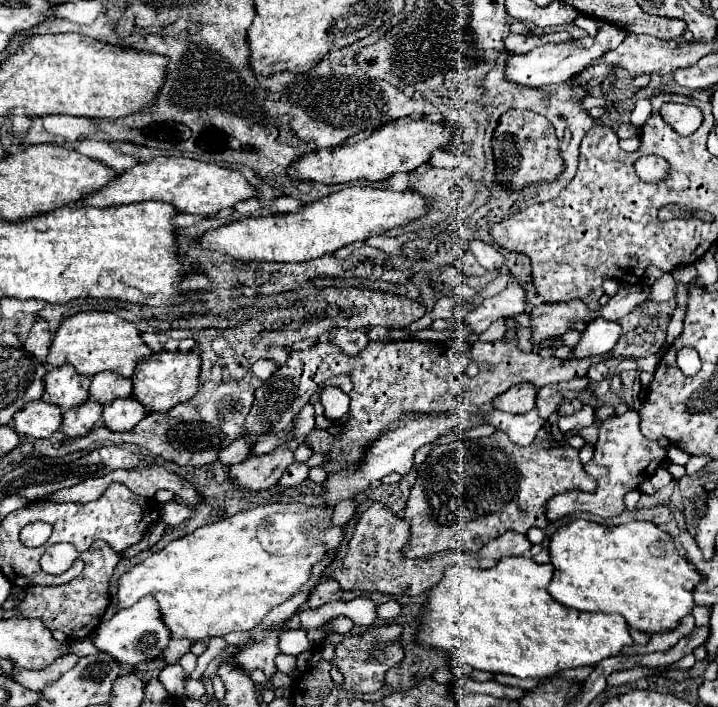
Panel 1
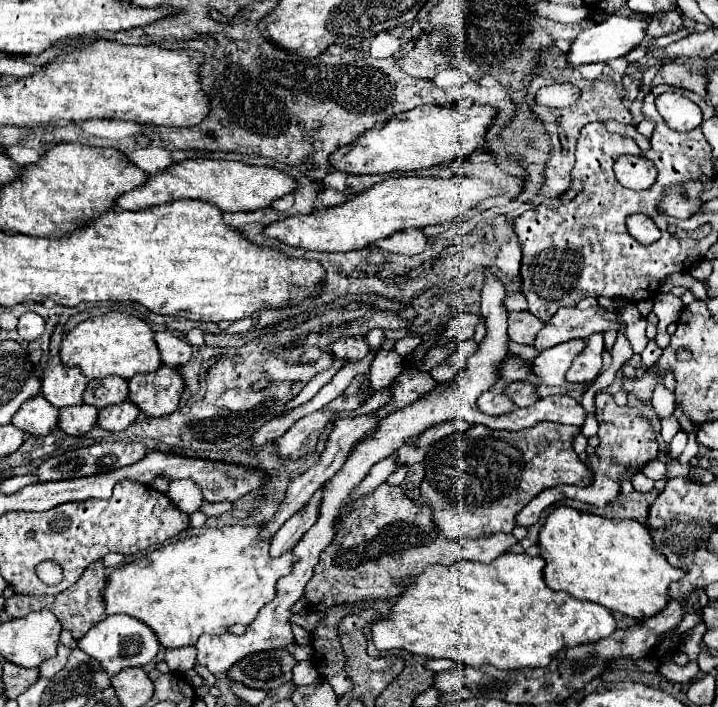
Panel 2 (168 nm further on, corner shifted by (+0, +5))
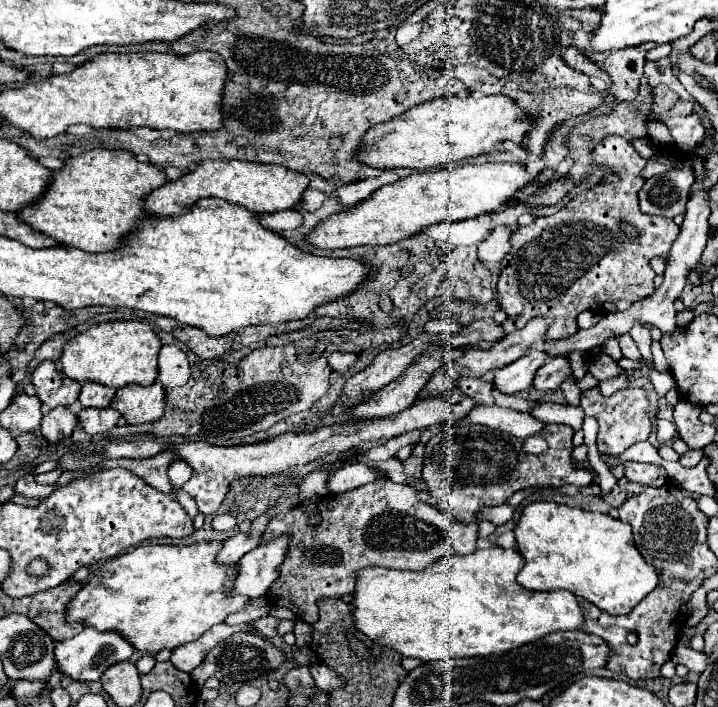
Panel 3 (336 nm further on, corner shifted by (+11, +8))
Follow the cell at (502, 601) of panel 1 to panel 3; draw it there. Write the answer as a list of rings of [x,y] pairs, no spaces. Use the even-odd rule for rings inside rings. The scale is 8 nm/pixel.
[[[498,546],[474,550],[464,556],[442,556],[438,562],[416,572],[368,566],[356,572],[356,590],[352,600],[356,630],[380,646],[392,648],[402,656],[418,658],[422,662],[500,654],[544,638],[550,632],[576,630],[584,622],[582,606],[576,602],[576,596],[566,590],[532,592],[522,588],[516,582],[516,574],[522,566],[524,558],[518,550],[504,550]]]

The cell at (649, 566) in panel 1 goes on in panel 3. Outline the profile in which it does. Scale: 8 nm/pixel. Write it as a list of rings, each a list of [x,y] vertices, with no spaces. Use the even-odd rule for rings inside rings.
[[[530,502],[524,506],[520,520],[514,528],[518,552],[526,560],[524,568],[518,572],[518,584],[526,590],[568,590],[592,602],[596,608],[620,616],[628,614],[648,592],[658,586],[658,574],[636,550],[632,540],[632,528],[618,518],[600,512],[586,512],[580,508],[570,508],[554,502]]]

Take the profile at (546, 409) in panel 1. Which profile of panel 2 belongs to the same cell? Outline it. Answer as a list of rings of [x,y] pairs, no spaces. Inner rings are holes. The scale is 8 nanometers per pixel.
[[[519,381],[519,383],[511,383],[505,387],[505,393],[519,405],[519,407],[531,407],[539,401],[537,389],[535,385],[527,383],[527,381]]]

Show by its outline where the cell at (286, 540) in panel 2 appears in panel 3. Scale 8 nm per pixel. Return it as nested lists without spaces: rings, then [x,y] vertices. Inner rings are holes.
[[[280,536],[268,544],[256,546],[238,564],[238,576],[232,584],[232,594],[242,594],[246,598],[260,598],[278,578],[278,566],[288,550],[288,536]]]

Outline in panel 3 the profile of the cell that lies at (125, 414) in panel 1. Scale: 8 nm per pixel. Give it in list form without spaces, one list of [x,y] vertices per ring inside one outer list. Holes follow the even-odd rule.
[[[84,408],[78,414],[78,422],[86,434],[102,434],[112,426],[116,426],[118,420],[120,420],[120,414],[114,408],[104,408],[104,410]]]

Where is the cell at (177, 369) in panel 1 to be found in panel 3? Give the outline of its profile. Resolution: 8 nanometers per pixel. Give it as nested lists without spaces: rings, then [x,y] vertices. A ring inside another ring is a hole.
[[[154,382],[150,386],[128,384],[116,390],[110,406],[118,410],[128,424],[156,422],[164,412],[164,394],[166,392],[160,382]]]

